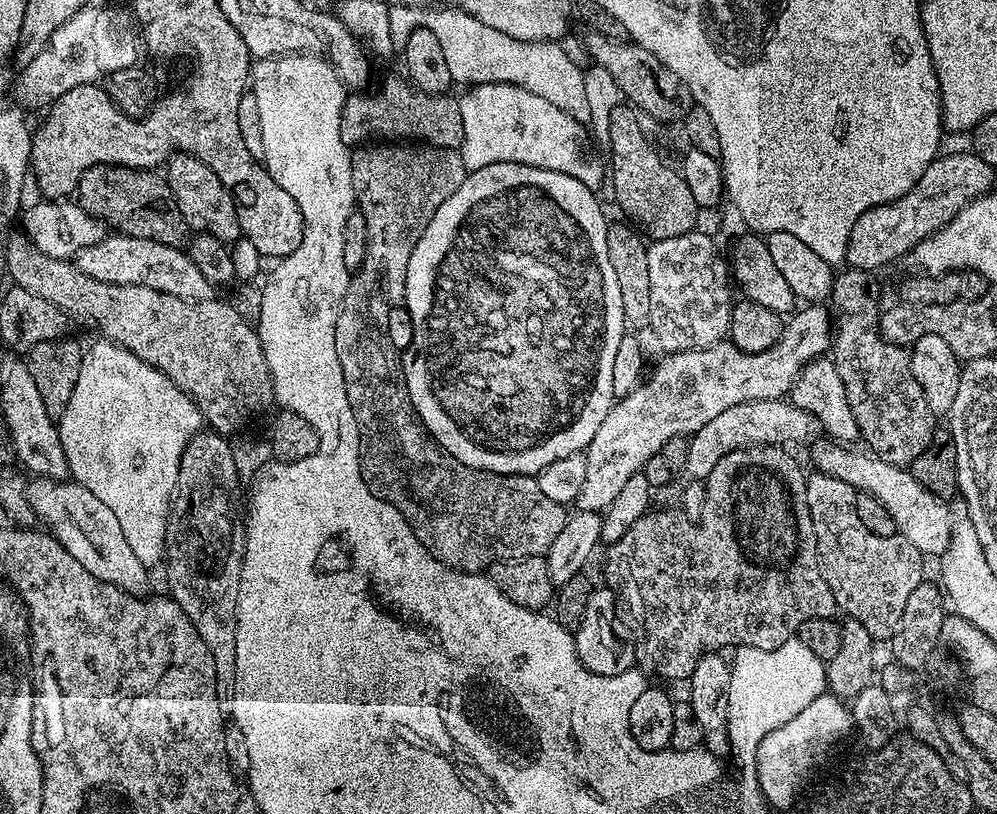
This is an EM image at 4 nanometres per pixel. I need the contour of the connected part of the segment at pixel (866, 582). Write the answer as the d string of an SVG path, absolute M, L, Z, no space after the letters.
M813 471L806 479L806 506L810 510L810 518L814 526L814 534L816 535L816 556L820 560L820 569L822 570L822 578L826 578L826 586L830 586L830 590L834 594L834 602L837 609L850 620L862 622L862 626L866 626L866 630L870 630L873 641L884 642L891 641L892 636L898 630L898 622L902 622L902 610L906 610L906 602L910 598L910 594L914 594L914 590L921 584L924 572L925 553L918 550L918 546L911 544L906 537L902 535L879 536L878 534L870 534L870 530L866 530L866 526L862 526L862 522L858 518L858 510L854 510L854 502L856 501L856 489L851 488L846 482L842 482L842 478L832 478L830 474L825 472Z

